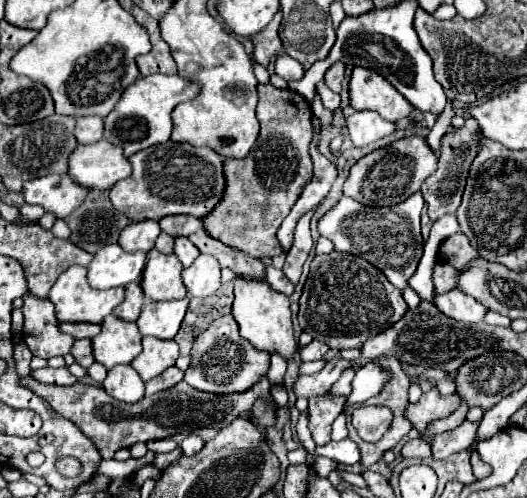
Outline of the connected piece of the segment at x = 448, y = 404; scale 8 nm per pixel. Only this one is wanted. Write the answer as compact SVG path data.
M432 388L430 392L422 394L422 398L420 398L416 404L408 404L408 408L406 408L406 418L412 422L412 426L414 426L418 432L422 432L430 420L444 418L444 416L452 414L458 406L460 406L458 394L452 394L452 396L448 396L448 398L442 398L442 396L438 394L438 390Z

